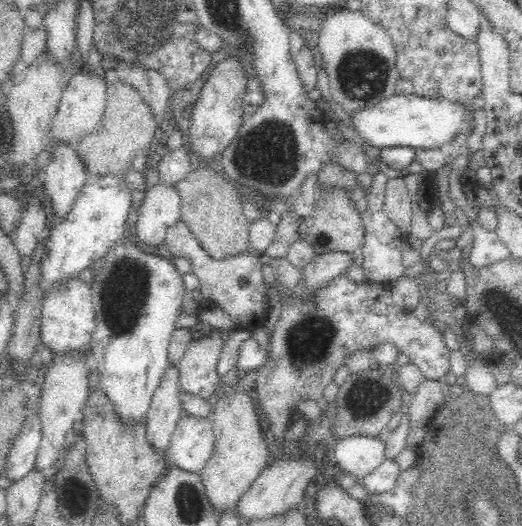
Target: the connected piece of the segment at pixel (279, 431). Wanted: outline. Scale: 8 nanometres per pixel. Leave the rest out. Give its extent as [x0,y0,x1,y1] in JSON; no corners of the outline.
[256,255,451,442]

